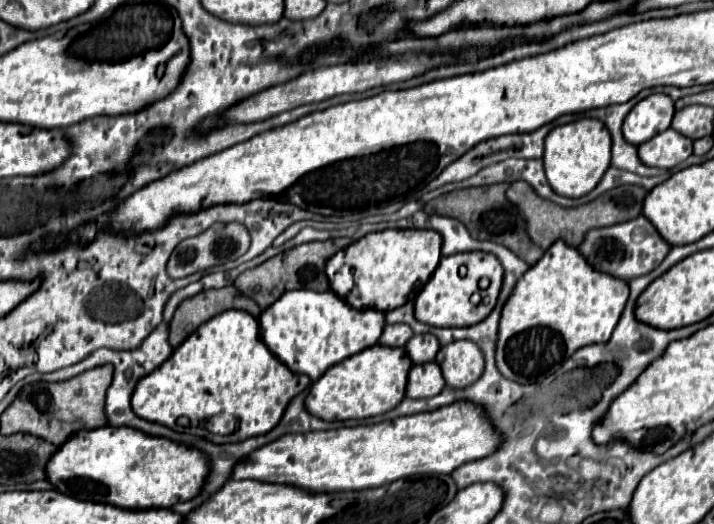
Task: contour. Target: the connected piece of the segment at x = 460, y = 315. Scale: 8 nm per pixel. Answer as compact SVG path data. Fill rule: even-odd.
M462 252L456 256L444 256L430 276L428 284L416 294L414 298L414 316L416 320L428 324L428 326L468 326L478 324L488 316L488 312L494 308L502 284L504 270L500 268L500 262L496 256L488 256L488 252ZM488 278L490 284L486 290L478 286L478 280Z

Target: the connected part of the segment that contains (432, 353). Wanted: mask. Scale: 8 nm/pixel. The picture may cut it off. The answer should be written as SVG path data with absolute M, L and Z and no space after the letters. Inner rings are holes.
M416 334L404 346L404 352L412 360L412 364L432 362L436 358L438 350L440 350L440 344L438 344L436 336L432 336L432 334Z

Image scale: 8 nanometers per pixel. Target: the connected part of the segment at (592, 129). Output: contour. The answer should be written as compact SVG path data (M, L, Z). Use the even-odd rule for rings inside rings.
M582 118L564 126L556 126L544 142L544 172L550 188L568 198L580 198L596 188L606 168L610 166L610 132L604 122Z

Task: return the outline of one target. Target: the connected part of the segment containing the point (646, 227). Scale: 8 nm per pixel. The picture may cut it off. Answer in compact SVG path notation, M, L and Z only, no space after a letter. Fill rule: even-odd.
M638 216L628 222L588 230L576 250L586 258L586 262L594 270L620 278L624 282L630 282L632 278L644 276L650 270L654 270L670 252L670 246L660 238L656 228L644 216Z

